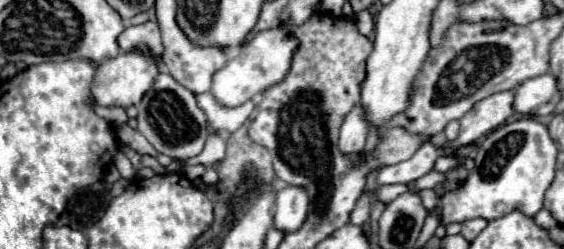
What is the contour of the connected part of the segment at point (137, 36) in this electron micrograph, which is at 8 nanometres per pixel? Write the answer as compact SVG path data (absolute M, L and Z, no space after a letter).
M145 21L141 25L133 25L127 27L121 35L119 35L119 49L121 51L131 51L133 47L139 49L147 49L153 55L161 57L163 45L161 45L161 31L157 27L155 21Z

